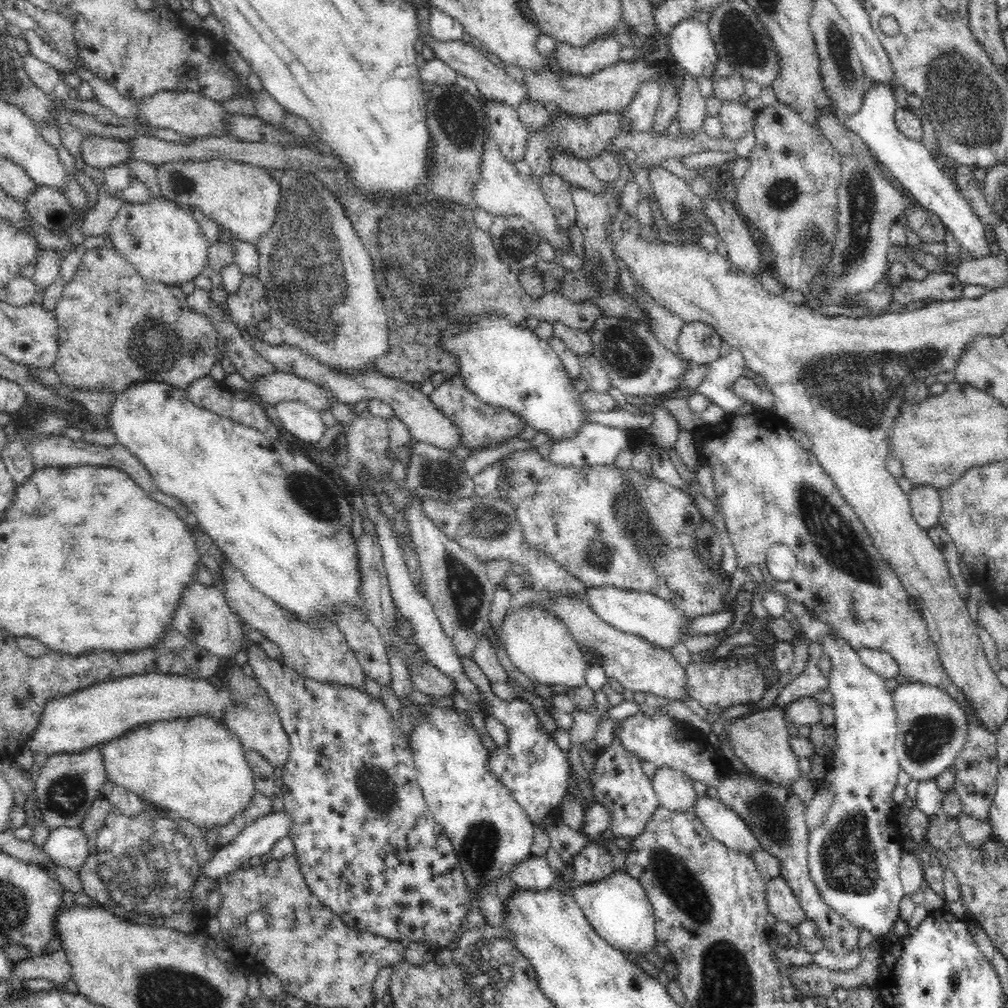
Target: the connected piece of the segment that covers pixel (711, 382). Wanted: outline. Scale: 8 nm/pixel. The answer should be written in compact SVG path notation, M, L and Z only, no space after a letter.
M731 347L730 352L723 357L718 357L710 362L706 378L698 384L698 392L713 400L714 404L723 408L724 412L734 411L745 403L729 388L744 372L746 361L738 347Z

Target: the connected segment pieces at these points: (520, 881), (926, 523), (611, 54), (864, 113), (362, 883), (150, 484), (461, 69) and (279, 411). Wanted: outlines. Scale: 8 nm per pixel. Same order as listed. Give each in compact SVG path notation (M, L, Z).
M531 855L528 860L518 862L514 866L514 870L510 872L509 877L516 882L519 888L524 890L548 890L554 886L554 872L544 856Z
M914 486L908 492L908 497L910 497L913 518L922 529L929 530L939 526L939 520L943 514L939 489Z
M610 34L599 37L588 47L560 43L556 50L557 62L561 69L570 75L590 77L621 62L621 48Z
M873 83L867 91L861 112L852 118L843 118L842 123L850 130L854 130L865 144L868 144L872 153L913 200L941 218L943 225L947 226L958 240L962 251L968 252L972 259L988 256L990 254L988 230L981 224L965 198L959 194L956 185L936 165L934 157L926 147L920 141L909 139L900 132L895 123L898 108L894 92L885 84Z
M259 644L248 646L248 660L247 668L264 689L270 702L276 705L278 717L280 717L290 741L290 753L286 760L286 766L278 771L281 790L279 802L292 817L288 837L294 843L295 851L292 854L296 855L296 859L298 859L298 865L300 865L308 887L312 889L314 896L322 901L323 905L332 909L344 923L358 929L358 931L374 932L374 935L396 939L406 945L410 941L422 941L431 944L436 954L443 953L444 948L457 935L461 920L465 917L467 908L470 906L470 896L469 891L466 891L465 888L465 877L461 866L459 866L453 844L427 807L423 791L418 785L414 759L412 759L412 753L410 753L404 734L398 729L399 725L396 723L398 720L392 717L380 698L375 699L366 691L360 692L355 688L318 683L317 680L302 676L281 660L269 658Z
M64 435L50 436L50 438L26 438L26 447L32 455L32 461L36 465L37 469L44 467L68 467L68 466L96 466L96 467L114 467L122 469L122 471L128 473L140 487L146 493L146 496L152 498L156 502L166 505L167 508L170 508L177 516L189 527L190 530L198 533L200 530L200 524L198 520L193 516L193 513L186 507L183 502L180 502L177 498L173 496L168 496L165 492L162 492L158 489L156 481L152 479L152 475L148 472L148 469L144 467L142 461L132 455L124 445L114 445L111 447L100 446L97 444L92 444L90 442L84 442L82 440L75 441Z
M422 34L420 40L425 45L430 45L434 51L434 57L442 60L448 64L457 74L462 74L466 78L470 78L476 87L480 96L487 101L496 101L498 103L506 104L511 108L518 108L524 100L529 100L529 90L523 82L518 82L511 78L502 64L491 59L487 54L482 51L476 50L472 45L464 44L462 41L438 41L435 40L430 34Z
M282 400L275 407L276 414L284 428L284 433L292 433L304 443L315 444L324 436L326 425L316 409L298 400Z

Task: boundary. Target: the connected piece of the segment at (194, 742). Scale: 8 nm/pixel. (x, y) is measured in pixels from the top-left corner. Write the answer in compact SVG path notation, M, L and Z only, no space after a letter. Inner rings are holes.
M207 716L142 724L142 727L126 732L121 738L98 744L98 747L102 748L108 781L134 792L146 803L170 810L176 818L184 814L184 820L190 820L202 830L226 826L236 814L248 808L256 794L254 773L246 761L248 750L242 747L240 737L226 725L216 723Z

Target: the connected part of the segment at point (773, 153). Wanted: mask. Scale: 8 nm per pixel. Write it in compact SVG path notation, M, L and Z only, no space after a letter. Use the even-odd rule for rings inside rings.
M775 102L756 114L754 128L756 145L747 154L750 168L738 184L734 202L748 224L754 224L770 244L776 256L769 268L778 282L787 289L810 294L810 282L820 268L830 262L830 250L834 247L834 234L838 232L837 188L841 180L841 154L814 123L802 119L797 110L788 104Z

